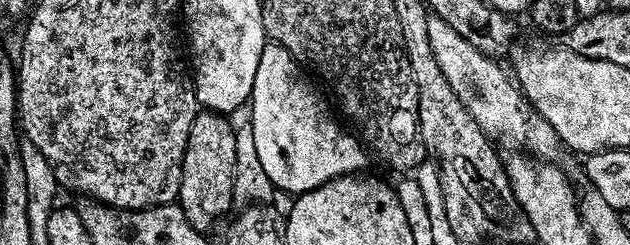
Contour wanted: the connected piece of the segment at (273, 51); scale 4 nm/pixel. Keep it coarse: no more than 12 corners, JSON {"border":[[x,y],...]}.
{"border":[[265,44],[250,98],[272,186],[309,193],[367,170],[286,47]]}

